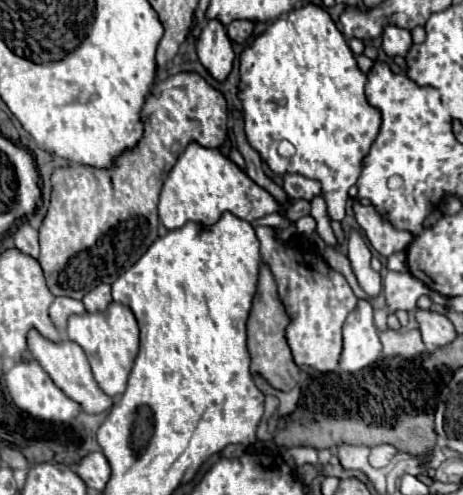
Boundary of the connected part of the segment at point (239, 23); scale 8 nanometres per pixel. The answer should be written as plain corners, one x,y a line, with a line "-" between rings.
236,20
236,22
232,22
228,26
228,36
234,42
244,42
252,34
252,28
254,28
252,22
248,22
248,20

